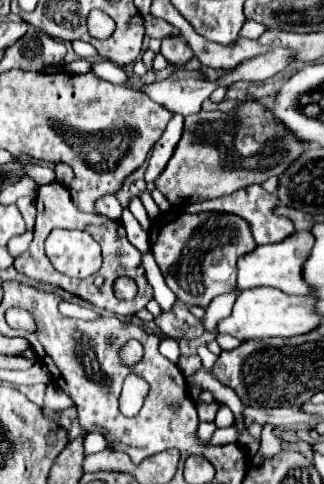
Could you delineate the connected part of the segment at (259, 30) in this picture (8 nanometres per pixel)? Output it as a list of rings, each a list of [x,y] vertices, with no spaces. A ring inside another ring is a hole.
[[[248,19],[244,25],[242,25],[242,31],[240,31],[240,37],[250,37],[250,39],[258,39],[262,33],[264,33],[264,25]]]

